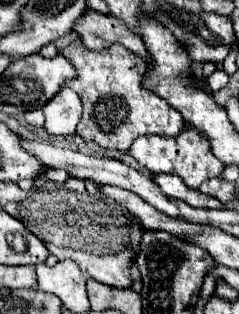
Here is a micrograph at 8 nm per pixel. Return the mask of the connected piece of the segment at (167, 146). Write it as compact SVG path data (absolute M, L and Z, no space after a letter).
M187 128L183 130L179 136L175 138L165 138L165 136L139 136L131 148L129 154L143 164L147 170L159 174L177 174L185 180L185 184L189 188L199 188L201 182L209 180L209 178L217 178L223 172L221 162L213 156L211 148L209 148L209 140L197 130L197 128Z

